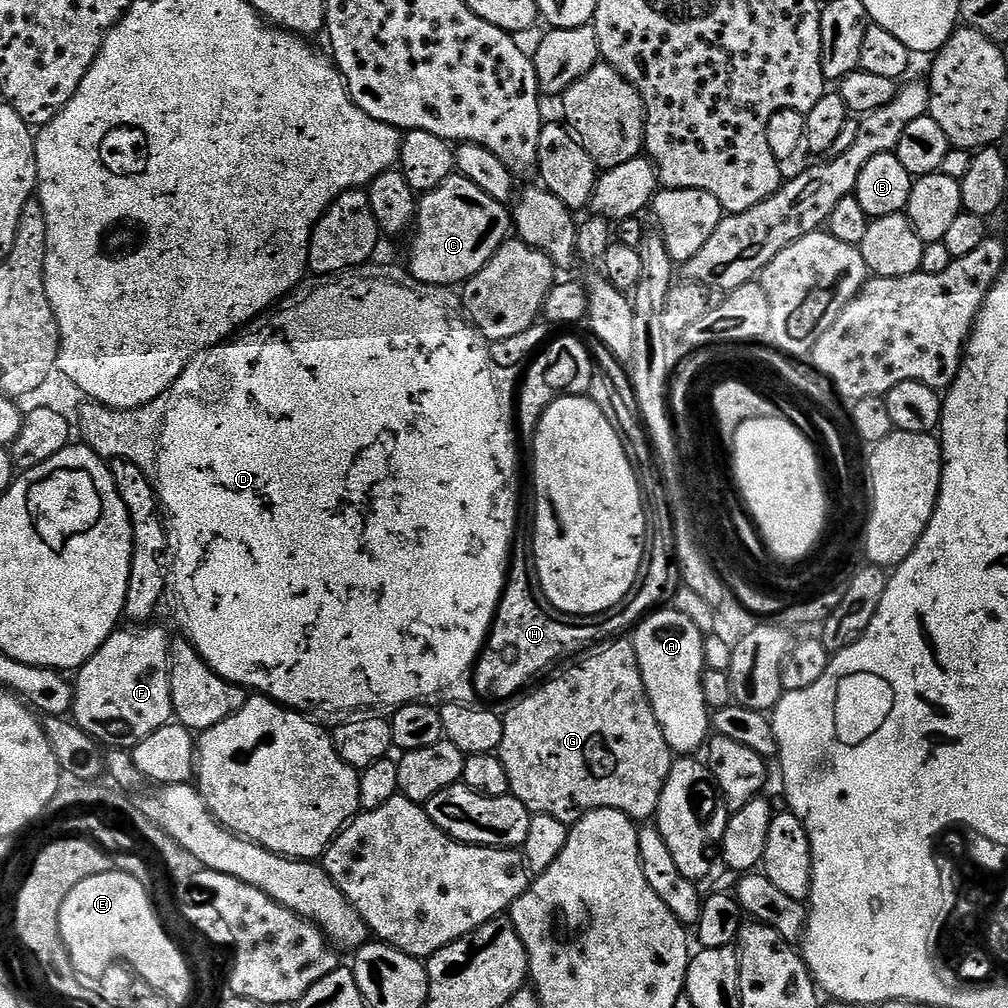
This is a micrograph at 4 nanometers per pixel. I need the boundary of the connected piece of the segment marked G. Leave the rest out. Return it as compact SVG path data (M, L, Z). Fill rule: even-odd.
M616 638L600 651L604 650L605 652L590 657L585 664L580 664L577 668L562 673L557 680L542 685L537 692L529 691L527 695L520 698L525 698L525 700L517 699L511 705L513 708L509 712L503 713L504 729L502 730L502 742L498 749L498 755L502 766L506 766L506 778L510 778L511 795L517 796L535 815L558 818L558 822L569 826L575 824L585 812L593 812L599 808L618 810L629 816L634 822L644 822L655 817L656 807L662 798L662 790L666 786L666 778L670 774L674 759L674 753L663 736L663 728L659 724L658 718L655 717L654 710L651 709L651 702L648 701L646 686L643 685L642 674L639 672L638 654L635 653L633 641L628 638Z

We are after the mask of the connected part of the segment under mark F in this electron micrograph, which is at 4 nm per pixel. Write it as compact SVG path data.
M152 626L128 627L132 628L126 629L125 632L123 630L113 632L112 637L84 663L84 667L79 669L74 676L71 719L87 736L92 737L97 744L101 746L107 746L109 744L107 747L112 750L131 750L135 748L138 742L142 742L142 738L154 734L154 730L158 730L162 726L169 724L174 716L172 710L172 695L170 694L170 636L167 636L160 628L148 628Z

